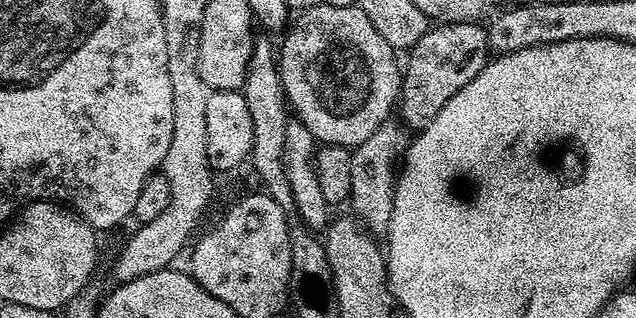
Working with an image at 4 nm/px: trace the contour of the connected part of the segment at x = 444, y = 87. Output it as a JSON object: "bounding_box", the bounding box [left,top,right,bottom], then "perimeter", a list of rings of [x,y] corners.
{"bounding_box":[400,21,490,131],"perimeter":[[[476,21],[434,24],[423,39],[408,50],[409,66],[404,66],[401,75],[400,124],[413,131],[425,129],[427,123],[443,111],[447,99],[451,99],[455,91],[463,91],[463,87],[483,71],[490,53],[489,35],[484,24]]]}

